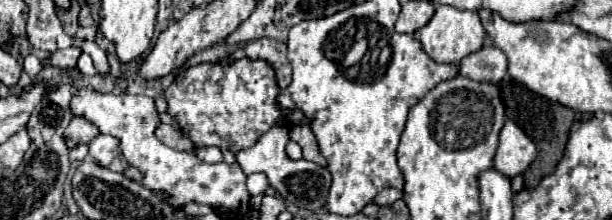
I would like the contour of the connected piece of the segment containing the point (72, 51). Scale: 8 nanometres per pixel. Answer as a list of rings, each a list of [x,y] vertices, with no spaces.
[[[65,48],[65,50],[55,50],[51,52],[45,60],[41,60],[43,66],[57,66],[57,68],[75,68],[77,58],[81,50],[79,48]]]

